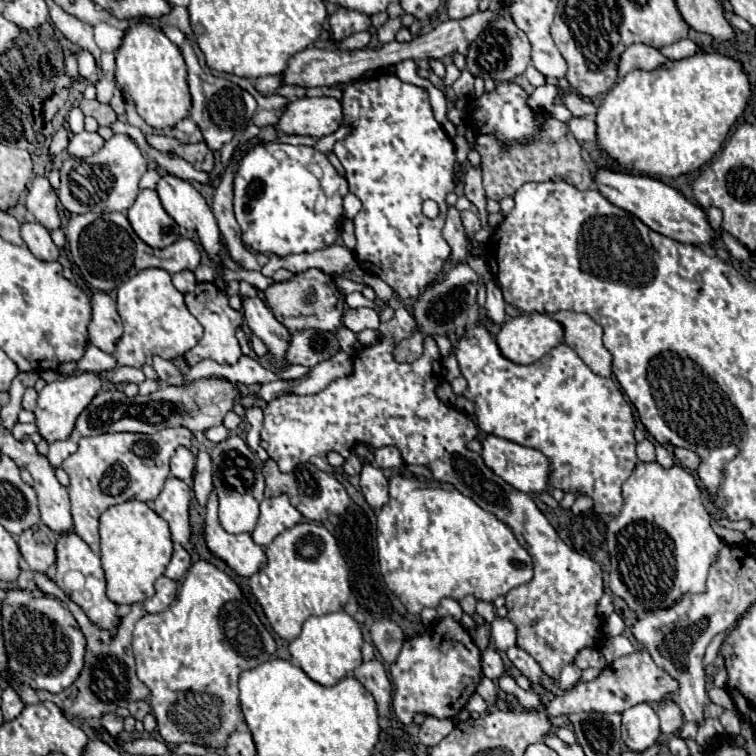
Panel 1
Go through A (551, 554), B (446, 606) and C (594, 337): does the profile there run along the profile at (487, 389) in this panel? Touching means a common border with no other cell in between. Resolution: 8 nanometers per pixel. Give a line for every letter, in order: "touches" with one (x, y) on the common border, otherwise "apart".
A: touches (476, 424)
B: apart
C: touches (585, 362)

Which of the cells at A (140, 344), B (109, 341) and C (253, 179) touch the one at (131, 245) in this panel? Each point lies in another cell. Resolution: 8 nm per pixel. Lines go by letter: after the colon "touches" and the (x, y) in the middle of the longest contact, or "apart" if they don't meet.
A: touches (145, 269)
B: touches (101, 291)
C: apart

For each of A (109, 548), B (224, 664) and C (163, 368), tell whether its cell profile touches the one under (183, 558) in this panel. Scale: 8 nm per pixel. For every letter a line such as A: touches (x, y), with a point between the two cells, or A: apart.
A: touches (169, 560)
B: touches (186, 573)
C: apart

